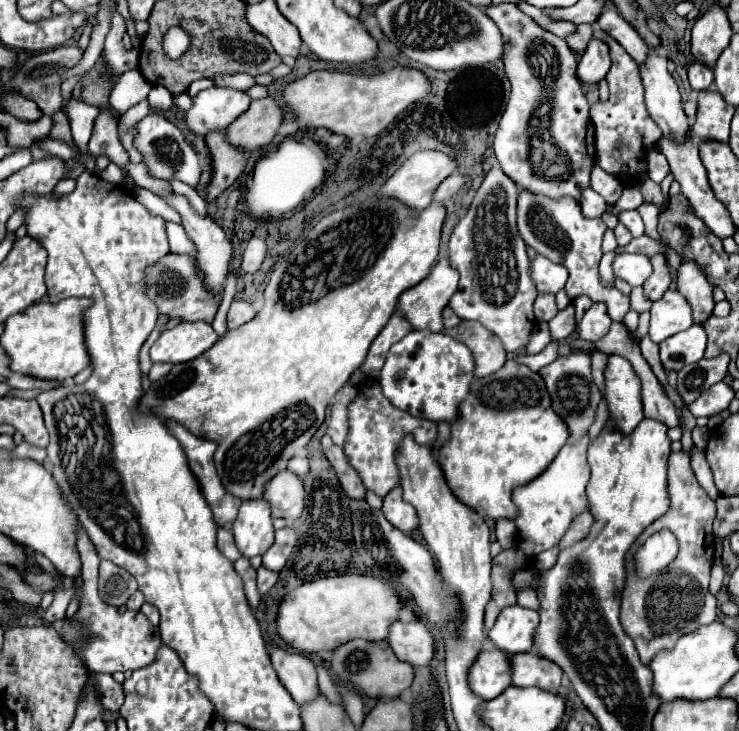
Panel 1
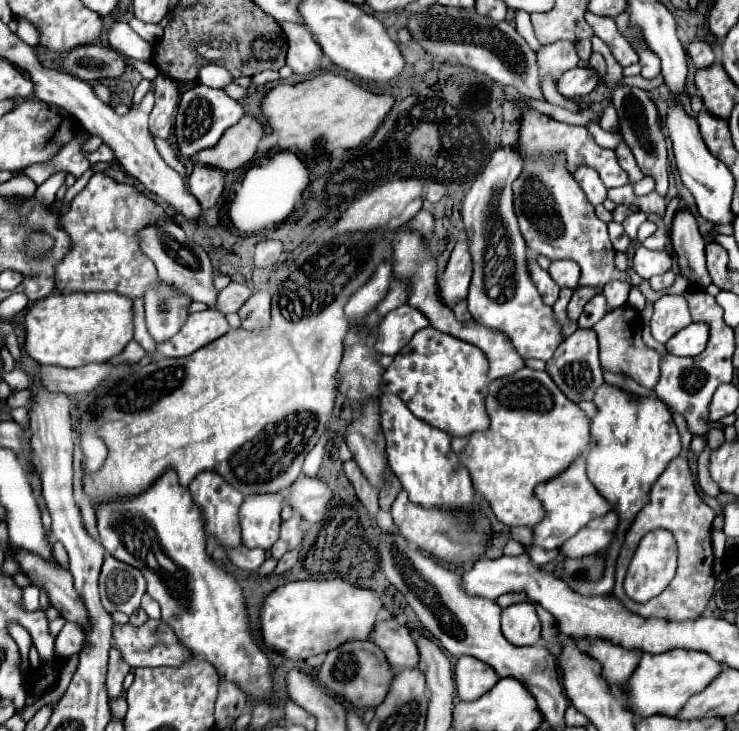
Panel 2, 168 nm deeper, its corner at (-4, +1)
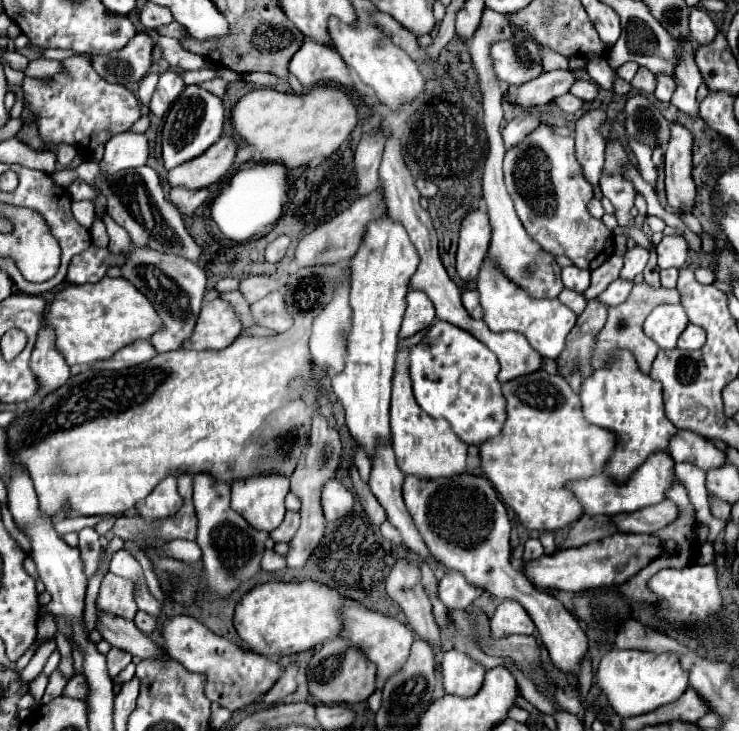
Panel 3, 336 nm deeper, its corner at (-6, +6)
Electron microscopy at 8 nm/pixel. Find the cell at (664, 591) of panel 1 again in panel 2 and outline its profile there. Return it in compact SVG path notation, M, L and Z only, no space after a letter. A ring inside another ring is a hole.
M676 457L664 473L656 479L656 483L650 487L648 493L648 503L642 507L642 511L636 515L632 527L626 531L618 561L616 561L616 583L612 593L626 603L630 611L636 611L636 615L648 617L658 617L658 619L698 619L702 611L708 605L708 599L714 591L714 575L712 575L712 563L714 563L714 553L712 553L712 541L710 541L710 529L714 521L714 511L700 499L700 495L694 489L692 475L688 469L688 461L684 457ZM654 529L668 529L674 539L676 539L676 551L678 551L678 573L672 579L672 585L664 589L658 597L650 599L648 603L636 603L624 593L624 575L628 571L628 565L632 561L632 555L640 543L640 539L654 531Z

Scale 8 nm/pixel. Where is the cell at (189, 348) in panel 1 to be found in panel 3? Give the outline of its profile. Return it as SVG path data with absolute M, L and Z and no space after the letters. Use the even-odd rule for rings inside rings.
M220 298L202 306L198 322L194 326L194 334L182 344L184 350L220 350L234 342L234 338L242 332L242 324L236 318L232 306Z

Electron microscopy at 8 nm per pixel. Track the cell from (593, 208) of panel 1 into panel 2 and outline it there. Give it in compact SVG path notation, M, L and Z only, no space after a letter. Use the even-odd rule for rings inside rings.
M580 165L574 171L574 179L584 189L584 193L592 205L600 205L606 199L606 187L604 187L598 171L590 169L588 165Z

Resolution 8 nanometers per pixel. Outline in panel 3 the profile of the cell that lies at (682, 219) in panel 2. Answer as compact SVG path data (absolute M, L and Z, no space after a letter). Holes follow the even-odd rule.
M672 124L670 142L664 154L666 198L678 214L692 214L696 200L696 184L692 180L692 134Z

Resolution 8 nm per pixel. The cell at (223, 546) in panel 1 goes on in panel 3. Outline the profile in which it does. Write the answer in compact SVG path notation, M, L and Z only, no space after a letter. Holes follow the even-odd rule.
M266 550L264 552L264 556L262 556L262 570L276 572L276 570L282 570L284 566L286 566L284 556L278 556L274 550Z

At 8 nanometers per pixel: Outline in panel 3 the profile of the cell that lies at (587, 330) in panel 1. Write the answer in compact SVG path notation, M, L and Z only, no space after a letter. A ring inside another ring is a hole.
M636 246L634 250L628 250L624 254L624 268L620 270L622 280L632 280L636 274L640 274L648 262L648 250L642 246Z

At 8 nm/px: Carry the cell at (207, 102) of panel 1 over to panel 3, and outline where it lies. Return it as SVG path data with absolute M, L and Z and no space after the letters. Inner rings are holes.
M192 84L186 86L184 92L178 96L178 100L172 104L162 130L162 158L166 170L172 170L174 166L200 156L206 152L208 146L212 146L224 132L226 122L226 108L222 98L210 94L208 90Z

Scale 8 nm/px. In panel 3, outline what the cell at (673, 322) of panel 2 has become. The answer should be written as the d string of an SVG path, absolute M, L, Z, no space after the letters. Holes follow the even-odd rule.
M660 304L646 318L644 334L652 338L662 350L670 350L676 348L676 340L686 326L688 318L680 304Z

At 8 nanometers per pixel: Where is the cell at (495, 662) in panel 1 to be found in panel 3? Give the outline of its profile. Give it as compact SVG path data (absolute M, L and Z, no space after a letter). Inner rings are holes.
M462 650L442 654L442 684L446 694L474 696L478 694L486 668Z

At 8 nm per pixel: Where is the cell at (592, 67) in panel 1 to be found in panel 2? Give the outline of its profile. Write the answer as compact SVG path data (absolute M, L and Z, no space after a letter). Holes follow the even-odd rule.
M574 67L556 81L556 91L568 99L588 95L600 83L598 73L590 67Z

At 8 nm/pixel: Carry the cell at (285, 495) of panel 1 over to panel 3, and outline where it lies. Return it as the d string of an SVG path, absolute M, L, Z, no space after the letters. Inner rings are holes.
M330 478L330 482L326 482L322 488L322 510L326 522L334 522L346 516L352 510L352 506L354 506L352 492L348 492L340 480Z

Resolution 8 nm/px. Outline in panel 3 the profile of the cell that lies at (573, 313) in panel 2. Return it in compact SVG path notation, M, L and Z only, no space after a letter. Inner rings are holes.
M616 254L610 256L600 268L596 268L596 270L592 272L592 282L590 282L588 290L582 292L582 296L584 296L586 300L598 298L598 294L604 292L604 290L608 288L608 284L618 278L620 268L622 268L622 256L616 256Z

